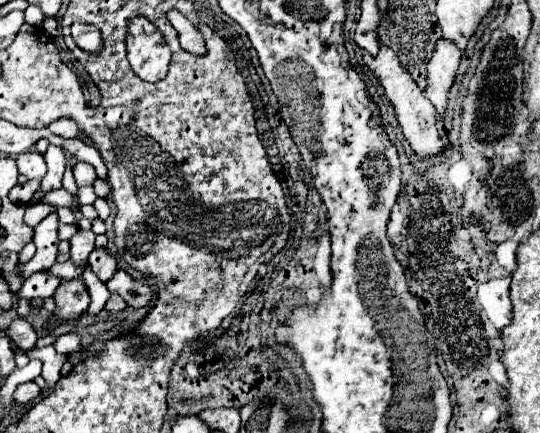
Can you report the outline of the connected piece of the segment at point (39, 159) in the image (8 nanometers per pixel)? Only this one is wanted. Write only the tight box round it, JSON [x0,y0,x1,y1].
[16,151,46,179]

